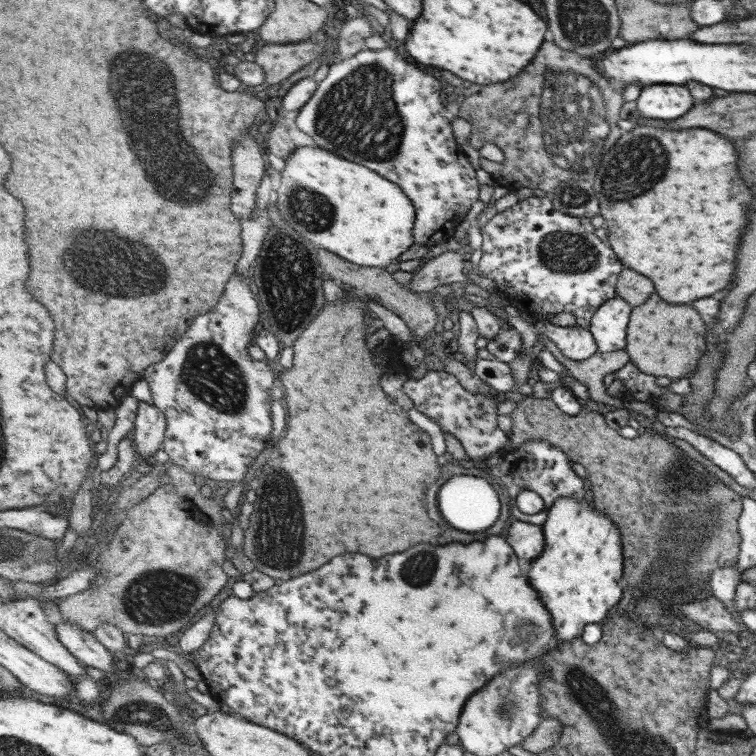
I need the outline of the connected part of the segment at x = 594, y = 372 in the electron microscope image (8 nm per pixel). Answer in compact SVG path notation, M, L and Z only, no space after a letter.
M543 328L540 329L539 340L545 344L545 348L556 356L558 361L566 366L572 377L576 377L579 381L586 384L590 399L603 402L606 405L612 405L614 408L626 406L624 401L610 396L606 392L607 386L603 384L606 374L620 370L630 361L629 354L625 349L613 350L612 352L596 351L590 358L578 362L578 360L568 358L556 342L543 332Z

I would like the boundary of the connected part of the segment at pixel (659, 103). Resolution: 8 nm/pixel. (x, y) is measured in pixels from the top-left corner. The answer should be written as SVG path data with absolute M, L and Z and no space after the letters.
M654 84L643 87L636 100L638 112L642 117L660 120L674 120L686 114L694 106L686 86L674 84Z

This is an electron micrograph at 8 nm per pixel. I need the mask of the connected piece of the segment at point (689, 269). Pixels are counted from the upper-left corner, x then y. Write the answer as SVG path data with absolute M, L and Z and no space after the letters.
M650 125L635 126L630 131L623 132L617 143L601 159L592 185L600 203L599 214L604 216L604 220L606 220L608 240L610 240L610 244L614 244L614 252L618 252L618 256L622 256L622 260L626 260L628 268L636 270L638 274L644 274L646 278L650 278L654 282L656 292L662 300L666 300L670 304L686 304L686 302L692 302L692 300L698 300L698 298L704 298L704 296L712 296L718 290L724 290L728 286L728 282L734 274L734 254L738 250L740 234L746 226L746 206L744 206L744 202L748 202L752 198L746 184L742 184L742 180L738 178L736 162L738 162L738 154L734 150L734 146L728 140L720 138L712 130L706 130L706 128L662 130L662 128Z

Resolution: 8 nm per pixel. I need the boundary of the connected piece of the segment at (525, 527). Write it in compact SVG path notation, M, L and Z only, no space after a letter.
M518 519L516 524L510 528L507 538L510 544L514 544L514 550L518 552L518 556L522 558L534 560L546 551L544 550L547 545L544 526Z

